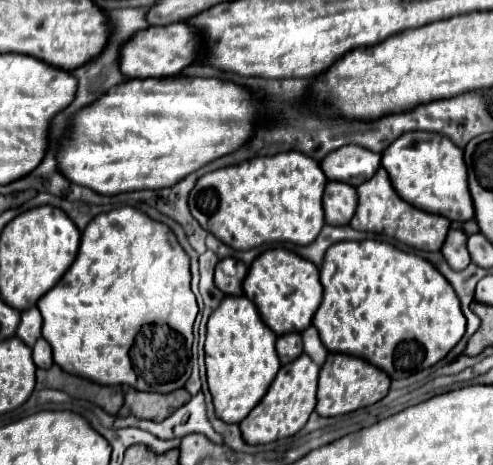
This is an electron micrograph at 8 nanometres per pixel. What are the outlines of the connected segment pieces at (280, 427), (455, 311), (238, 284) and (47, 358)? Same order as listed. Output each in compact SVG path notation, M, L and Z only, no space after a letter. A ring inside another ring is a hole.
M300 355L298 359L294 359L294 363L282 365L276 379L272 381L268 393L250 411L250 415L240 423L244 441L250 445L262 445L262 443L272 443L276 439L296 435L306 425L310 413L316 407L318 371L320 371L320 367L308 355Z
M380 241L334 243L334 247L324 255L320 283L324 287L324 299L314 313L312 323L318 327L324 347L332 353L366 359L374 367L386 371L390 379L402 379L410 373L432 367L450 353L466 331L466 317L460 311L458 297L450 283L446 283L446 279L426 259Z
M222 259L216 265L214 283L224 295L242 295L242 281L246 275L246 265L238 259Z
M40 337L36 341L36 345L32 347L32 359L34 359L36 367L40 367L40 369L48 369L48 367L54 365L54 361L52 361L52 347L48 345L46 339Z

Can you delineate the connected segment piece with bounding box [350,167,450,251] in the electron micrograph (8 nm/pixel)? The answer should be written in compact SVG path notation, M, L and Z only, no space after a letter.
M384 167L376 171L376 175L362 183L358 187L358 209L350 221L350 225L356 231L372 231L372 233L384 233L388 237L394 237L414 249L422 251L440 251L442 243L446 239L446 231L450 231L450 221L442 215L432 215L426 211L420 211L398 197L392 183L388 187L388 173Z

